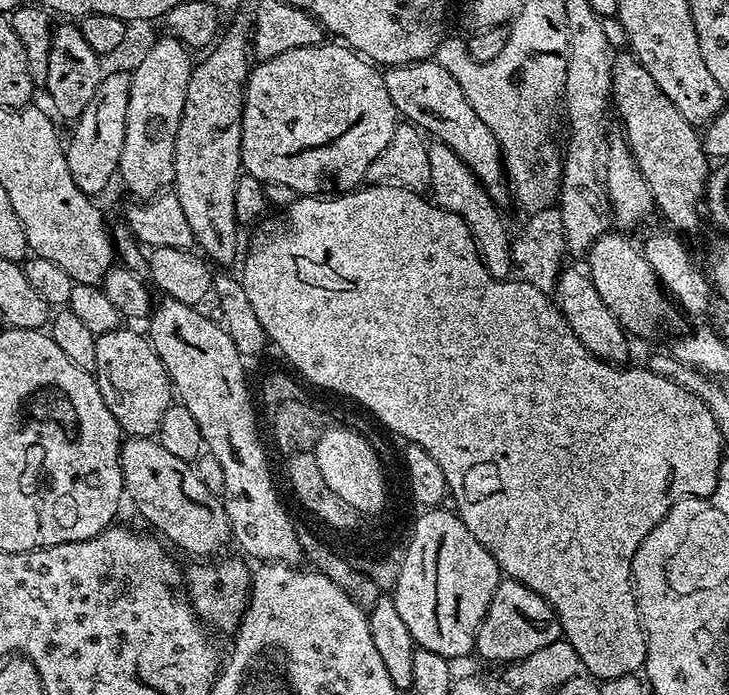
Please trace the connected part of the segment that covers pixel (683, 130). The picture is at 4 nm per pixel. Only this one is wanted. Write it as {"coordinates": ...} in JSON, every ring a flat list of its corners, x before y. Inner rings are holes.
{"coordinates":[[628,50,612,57,610,104,614,112,616,108,616,116,624,127,623,143,650,190,653,205,664,208,665,218,677,233,694,231,700,224,700,216,702,220,701,209,699,212,696,207,699,204,701,207,710,175,710,157,704,150,697,125,686,122,686,118,678,114,674,102,658,90,658,82,646,74]]}

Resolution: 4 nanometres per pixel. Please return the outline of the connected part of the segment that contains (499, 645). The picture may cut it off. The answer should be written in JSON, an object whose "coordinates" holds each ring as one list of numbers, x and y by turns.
{"coordinates":[[504,578,494,590,494,598,486,610,484,621,476,635,474,652,484,660,497,660,500,666,504,666,509,662,525,660,527,656,534,654,534,650,542,650,542,646,550,646,550,642,561,639,561,636,560,620,552,607,541,596,534,594,534,590,522,586,522,582]]}

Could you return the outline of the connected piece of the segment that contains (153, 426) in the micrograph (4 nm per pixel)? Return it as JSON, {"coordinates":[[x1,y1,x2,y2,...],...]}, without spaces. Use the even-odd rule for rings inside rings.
{"coordinates":[[121,326,96,338,94,375,102,402,114,414,121,433,128,438,152,438,159,433,162,418,173,403,174,389,147,335,139,336,132,328]]}

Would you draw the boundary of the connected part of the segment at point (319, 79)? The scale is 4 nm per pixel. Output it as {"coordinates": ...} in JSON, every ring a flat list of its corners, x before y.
{"coordinates":[[321,42,302,46,294,50,286,50,286,54,278,54,269,60,259,61,249,71,244,93,244,107,240,114,240,162,243,171,255,180,259,180,262,185,288,186,292,184,292,189,297,192,299,188,317,187,327,176,332,176,332,180,340,180,340,184,349,184,352,189,355,189,365,179,367,167,382,154,382,150,390,142,397,123,397,110,390,102,390,94,386,94,384,77,378,71,377,65,365,60,360,53,353,52,351,48,340,42]]}

